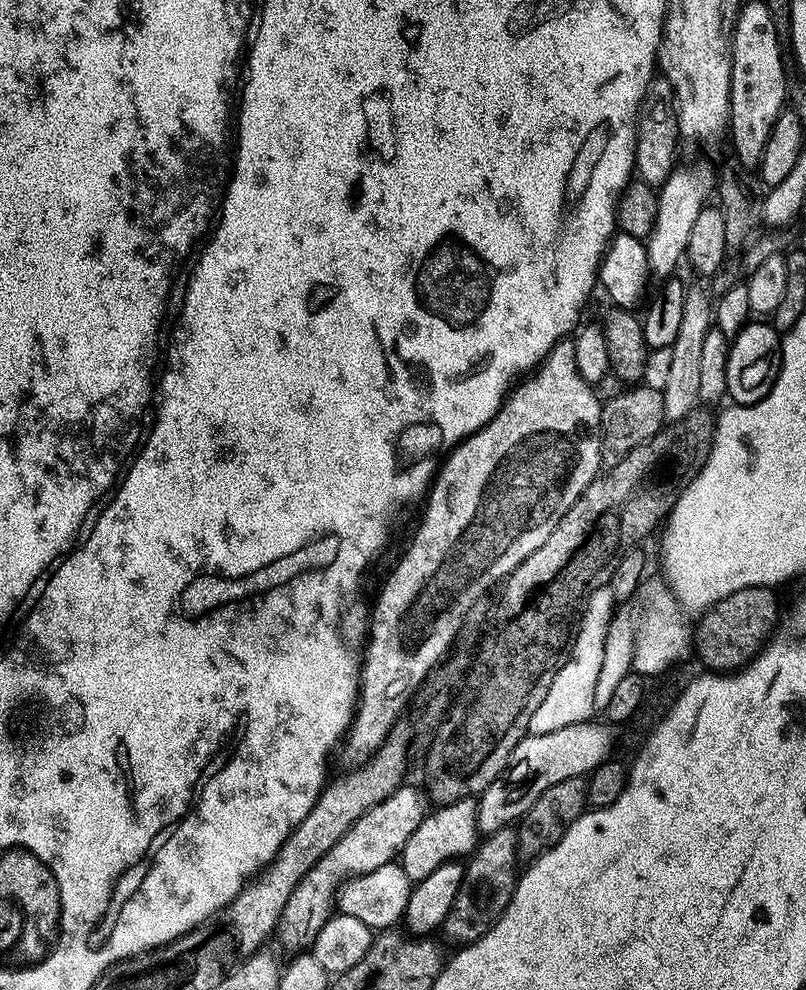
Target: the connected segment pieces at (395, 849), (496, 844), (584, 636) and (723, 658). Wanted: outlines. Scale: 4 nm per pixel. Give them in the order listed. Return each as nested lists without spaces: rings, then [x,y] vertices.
[[[408,782],[397,792],[390,794],[390,798],[378,802],[378,806],[361,814],[354,826],[350,826],[350,830],[346,830],[346,834],[342,834],[342,838],[338,838],[338,842],[334,842],[334,846],[330,846],[330,850],[326,850],[326,854],[322,854],[322,858],[314,862],[314,866],[301,878],[298,886],[294,886],[280,915],[278,936],[280,932],[281,946],[289,948],[292,954],[312,946],[319,931],[333,915],[334,901],[340,886],[352,877],[368,875],[380,866],[395,861],[398,853],[406,846],[410,834],[414,834],[414,830],[422,826],[429,811],[427,791],[420,786],[415,788]]]
[[[509,826],[497,832],[487,833],[477,843],[476,851],[467,857],[464,864],[462,886],[458,890],[458,898],[454,898],[454,906],[450,906],[450,914],[446,914],[442,925],[442,933],[455,946],[473,944],[482,934],[494,927],[501,912],[512,897],[518,879],[518,853],[516,851],[516,828]]]
[[[592,610],[583,617],[582,623],[575,633],[574,643],[570,648],[570,657],[560,665],[559,671],[552,680],[552,685],[548,687],[546,698],[542,698],[542,706],[538,706],[538,710],[534,710],[534,714],[530,718],[529,733],[546,734],[550,730],[562,730],[562,726],[583,724],[593,717],[593,714],[596,712],[594,708],[594,690],[597,685],[599,670],[603,666],[606,649],[604,639],[608,636],[608,624],[610,628],[610,616],[608,620],[608,616],[604,612],[595,612],[595,610]]]
[[[772,588],[738,590],[719,600],[699,617],[701,625],[697,625],[694,642],[707,669],[719,672],[736,671],[759,652],[777,627],[774,593]]]

